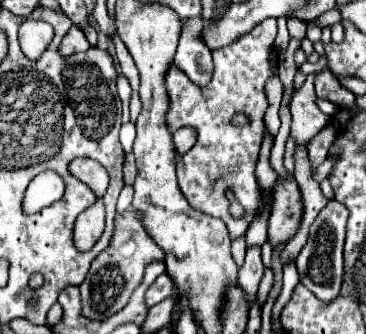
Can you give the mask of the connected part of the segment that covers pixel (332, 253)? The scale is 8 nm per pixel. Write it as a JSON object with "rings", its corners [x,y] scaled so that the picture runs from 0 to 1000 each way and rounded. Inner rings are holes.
{"rings":[[[899,599],[893,617],[866,641],[861,665],[850,671],[839,731],[822,743],[822,754],[811,766],[817,844],[828,856],[839,856],[866,892],[877,892],[888,904],[910,898],[926,880],[926,862],[932,862],[943,677],[948,677],[948,623],[921,599]]]}

